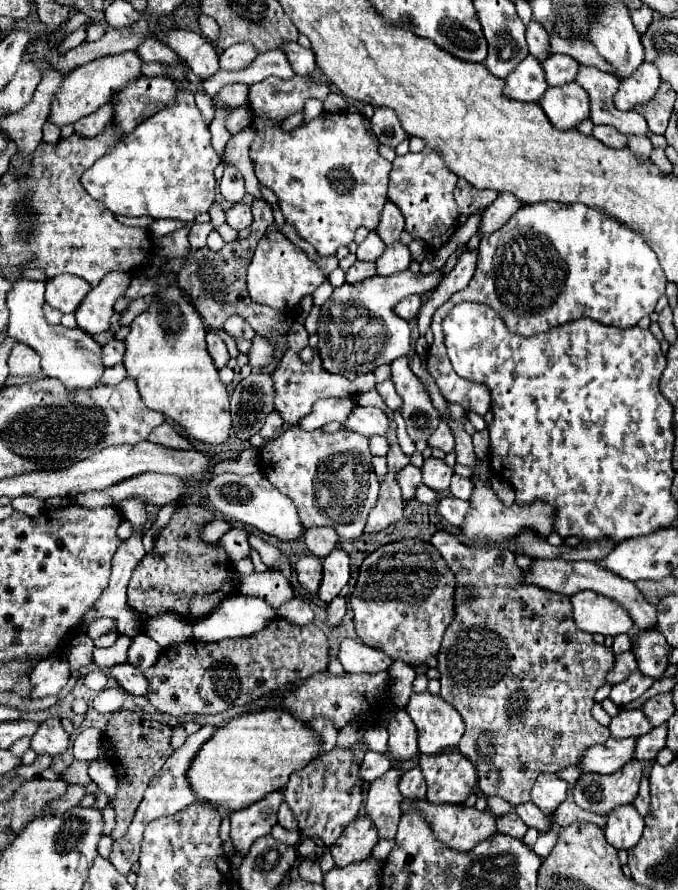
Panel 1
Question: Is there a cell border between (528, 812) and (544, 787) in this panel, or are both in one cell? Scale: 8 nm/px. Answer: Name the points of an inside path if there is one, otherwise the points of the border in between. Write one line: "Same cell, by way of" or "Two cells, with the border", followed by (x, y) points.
Two cells, with the border (531, 800), (550, 819), (550, 828)

